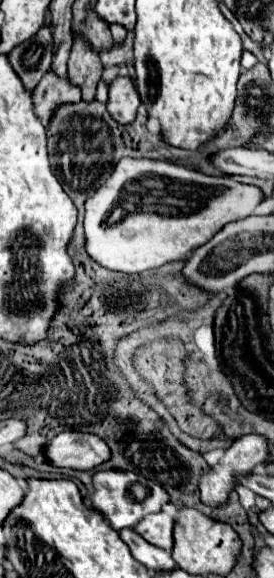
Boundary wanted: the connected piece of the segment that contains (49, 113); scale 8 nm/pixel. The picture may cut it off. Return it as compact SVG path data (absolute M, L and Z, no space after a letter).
M51 71L41 79L37 89L33 91L33 111L45 129L51 117L55 115L57 107L79 101L81 101L81 91L73 89L73 85L69 85L69 79L59 81L59 77L53 75Z

